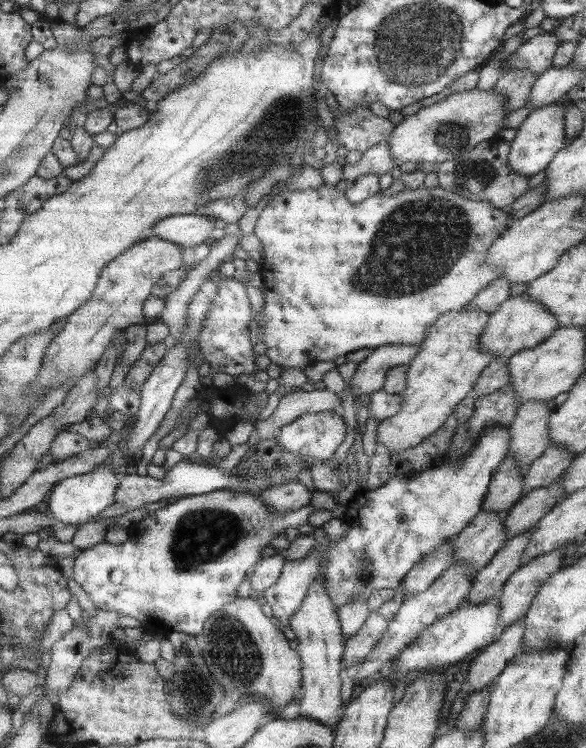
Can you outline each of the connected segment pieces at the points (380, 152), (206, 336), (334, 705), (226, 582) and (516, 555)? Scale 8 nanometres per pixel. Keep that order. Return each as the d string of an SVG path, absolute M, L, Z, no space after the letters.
M382 143L364 151L360 160L356 163L346 162L341 180L350 184L363 175L376 174L381 176L387 174L394 167L394 158L390 154L390 144Z
M216 272L210 276L211 280L218 280L218 291L214 293L214 299L210 303L208 315L204 317L203 328L198 336L198 346L202 352L203 362L210 364L211 372L226 372L230 376L238 377L240 374L252 374L257 372L254 364L254 352L250 344L250 302L246 296L245 284L220 275Z
M320 580L309 589L309 595L303 605L292 614L287 631L297 640L297 649L300 651L300 659L303 662L303 687L304 697L301 700L300 717L328 724L334 731L340 716L340 670L342 670L342 652L344 648L343 627L340 626L339 612L331 602L332 598L327 594L326 588Z
M217 490L198 496L179 497L175 503L163 508L143 512L140 522L131 527L130 539L124 544L108 542L96 544L74 558L74 582L86 591L95 607L121 616L140 620L146 610L152 621L158 622L167 632L185 632L199 638L204 622L222 606L237 600L237 591L246 575L250 574L261 559L262 549L275 536L288 527L297 528L308 523L308 517L316 508L308 504L284 514L272 512L257 493Z
M531 531L507 540L506 545L492 558L492 561L475 574L467 601L472 605L482 605L503 594L504 586L512 573L522 566Z

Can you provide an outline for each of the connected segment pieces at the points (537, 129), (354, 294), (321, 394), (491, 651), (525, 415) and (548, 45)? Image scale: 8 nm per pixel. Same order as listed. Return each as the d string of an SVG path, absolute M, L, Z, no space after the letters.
M567 100L562 101L562 107L555 104L534 109L518 128L516 137L510 144L508 162L510 168L524 177L533 177L548 168L556 153L566 144Z
M322 186L317 190L299 191L298 193L283 193L276 195L260 213L258 220L252 221L253 233L263 244L264 256L260 261L259 273L264 279L264 315L259 322L258 339L266 346L266 356L271 359L272 364L278 364L283 370L288 368L300 368L313 366L316 362L326 362L336 356L344 356L354 350L362 348L378 348L382 345L394 344L420 344L427 337L427 330L434 326L440 317L451 312L460 312L460 308L469 303L481 290L487 288L492 281L501 278L498 268L490 268L486 264L488 249L496 241L508 226L512 218L508 218L507 208L496 208L488 202L476 202L463 198L454 192L442 188L423 188L417 190L402 191L397 196L381 196L380 193L360 202L352 204L347 200L344 191L336 189L336 186Z
M328 389L313 391L292 391L280 398L279 405L266 420L257 420L259 440L275 438L279 428L294 422L302 414L318 414L334 411L342 406L342 394L334 394Z
M521 619L508 626L506 630L502 629L502 634L496 642L492 642L482 652L477 653L469 669L468 684L472 690L468 692L468 697L486 686L491 687L494 679L498 678L506 666L521 656L524 629L526 629L524 619Z
M523 402L510 423L510 448L508 457L514 458L518 468L528 468L537 458L543 456L552 445L548 434L548 417L552 408L547 402Z
M541 32L524 42L514 54L503 55L500 77L513 71L527 71L540 77L552 65L553 57L560 44L552 32Z

